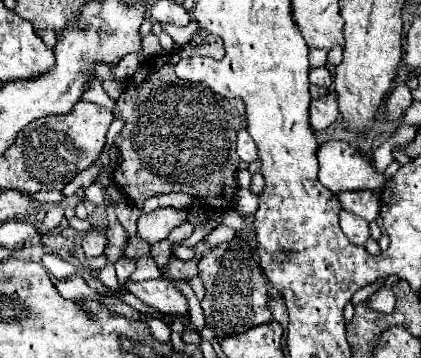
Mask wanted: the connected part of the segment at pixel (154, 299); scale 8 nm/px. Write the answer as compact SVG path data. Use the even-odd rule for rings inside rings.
M158 278L158 280L144 280L144 282L128 282L126 290L132 292L138 300L142 300L146 306L168 314L188 314L188 300L186 296L168 280L168 278Z

